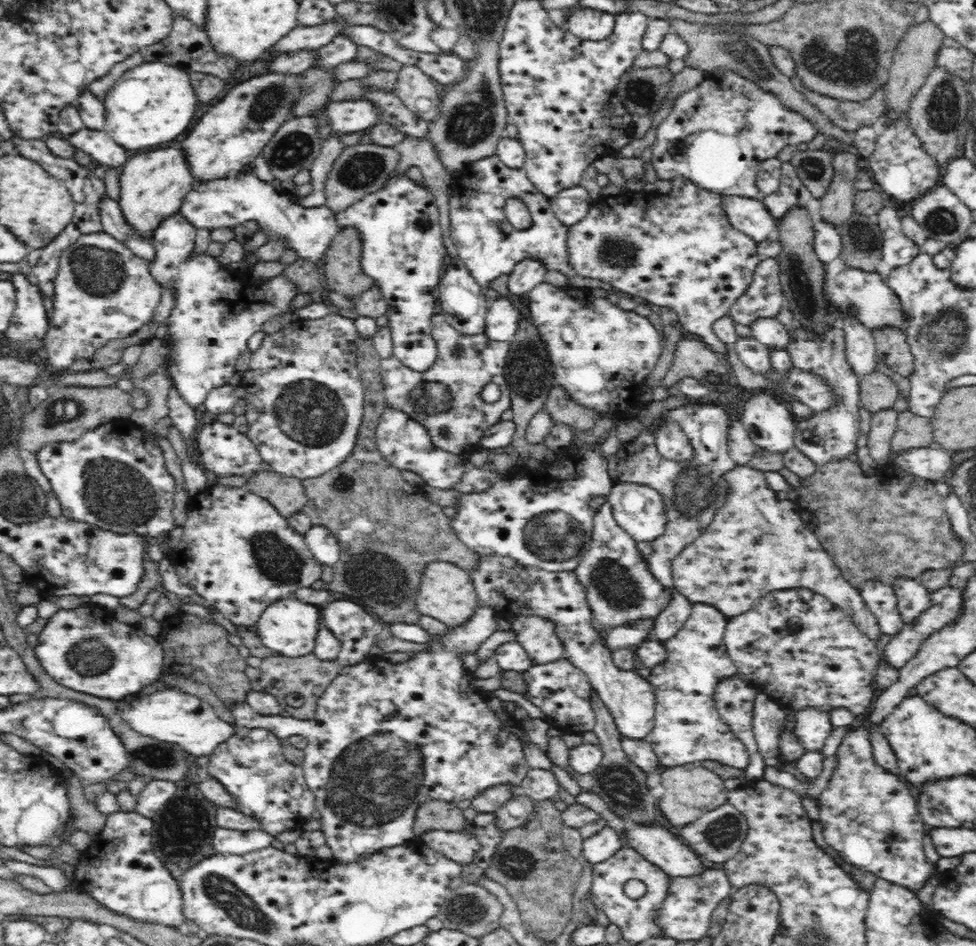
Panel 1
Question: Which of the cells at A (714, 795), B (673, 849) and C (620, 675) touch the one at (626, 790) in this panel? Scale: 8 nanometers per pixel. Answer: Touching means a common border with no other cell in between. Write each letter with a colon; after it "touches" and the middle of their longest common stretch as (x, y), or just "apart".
A: touches (660, 810)
B: touches (649, 825)
C: touches (608, 710)

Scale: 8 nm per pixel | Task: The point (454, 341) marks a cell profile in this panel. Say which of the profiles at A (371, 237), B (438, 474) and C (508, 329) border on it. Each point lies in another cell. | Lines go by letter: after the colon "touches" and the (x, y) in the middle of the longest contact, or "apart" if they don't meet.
A: touches (399, 359)
B: touches (425, 426)
C: touches (495, 339)

